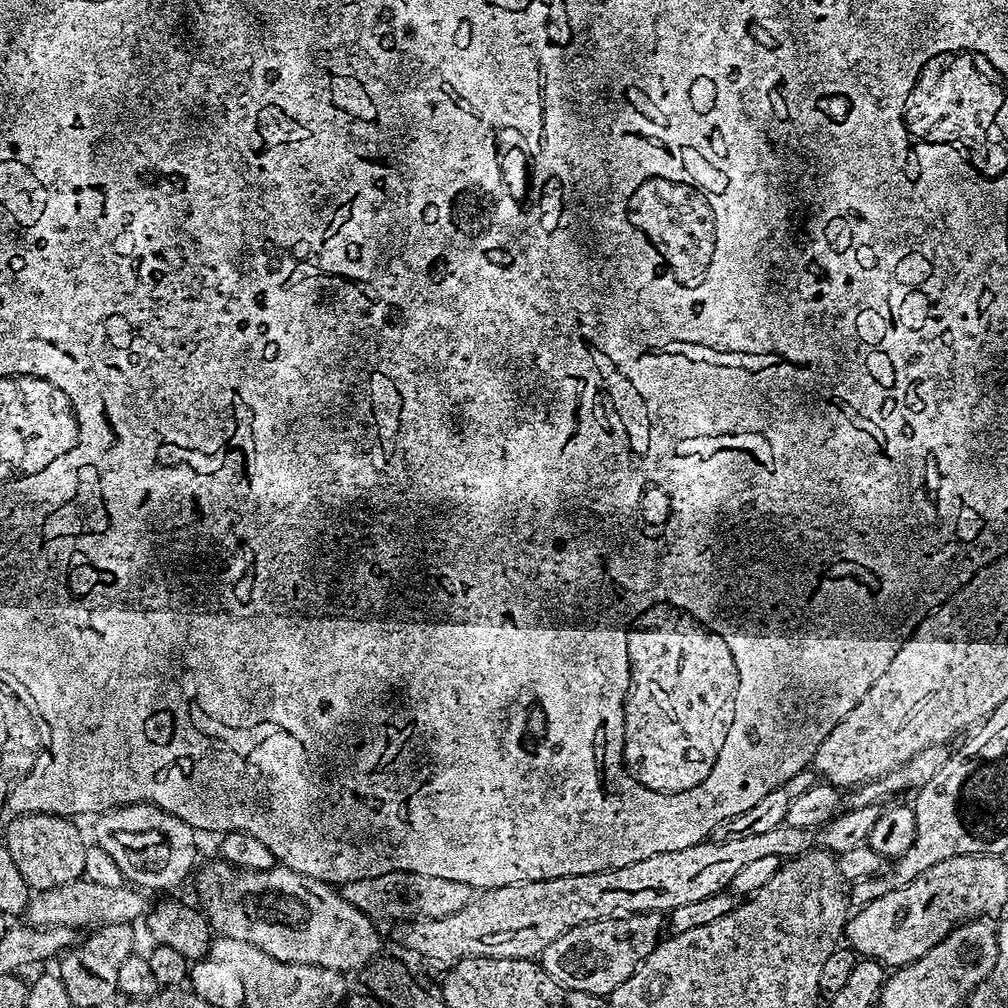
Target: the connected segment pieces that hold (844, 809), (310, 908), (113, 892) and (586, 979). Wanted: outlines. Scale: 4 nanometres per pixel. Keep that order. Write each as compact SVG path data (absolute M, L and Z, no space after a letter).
M943 745L930 747L926 751L920 751L910 762L895 768L890 774L884 775L882 779L859 785L855 789L834 788L832 784L827 782L817 783L791 803L787 810L785 825L790 826L794 832L818 828L828 824L832 819L836 819L837 816L849 815L864 808L875 807L876 803L882 801L884 796L892 796L908 790L912 790L911 792L919 791L922 786L930 782L935 774L938 774L942 766L948 761L949 755L949 751Z
M219 858L209 864L201 863L195 869L196 896L199 907L208 918L213 933L226 938L238 938L238 942L250 942L258 950L266 950L270 958L278 958L291 964L309 964L341 974L367 969L373 960L381 955L380 932L371 916L362 914L333 885L310 878L283 866L270 870L246 870L235 868Z
M85 878L75 880L69 884L63 884L57 888L42 888L33 891L28 898L26 909L27 923L33 926L66 926L73 930L79 930L86 924L96 926L101 922L105 924L132 924L136 919L143 917L146 912L144 904L145 893L132 886L102 886Z
M639 912L634 916L623 916L613 920L595 920L589 924L583 924L560 936L544 951L542 966L546 974L550 974L558 983L570 990L582 990L591 996L611 997L613 990L622 986L626 978L636 973L640 965L661 943L660 924L662 928L662 916L659 912Z

